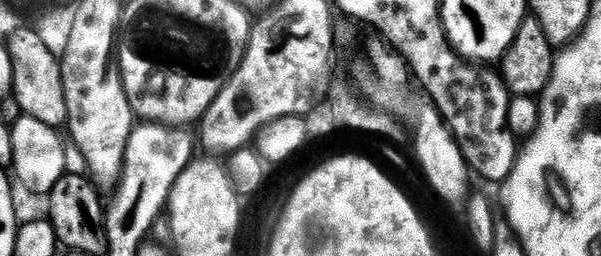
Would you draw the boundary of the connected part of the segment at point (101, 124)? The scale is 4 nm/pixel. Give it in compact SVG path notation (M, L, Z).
M120 75L115 79L115 108L103 108L103 112L95 112L95 120L75 120L75 124L65 125L76 150L83 155L83 160L87 163L86 171L91 183L100 193L111 194L119 188L126 162L126 146L136 124L137 117L131 111L130 100L123 88L123 78Z

